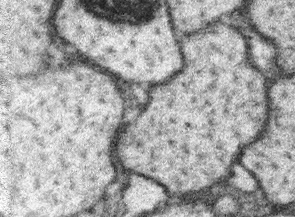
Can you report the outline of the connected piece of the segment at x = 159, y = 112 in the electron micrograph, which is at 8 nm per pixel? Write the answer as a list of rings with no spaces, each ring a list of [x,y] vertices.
[[[223,21],[185,37],[183,51],[187,53],[187,69],[175,81],[155,87],[151,93],[153,99],[141,119],[119,137],[117,151],[123,165],[133,173],[161,181],[169,187],[171,195],[191,197],[231,177],[233,165],[239,161],[243,149],[259,141],[269,123],[269,79],[253,67],[247,37]]]

